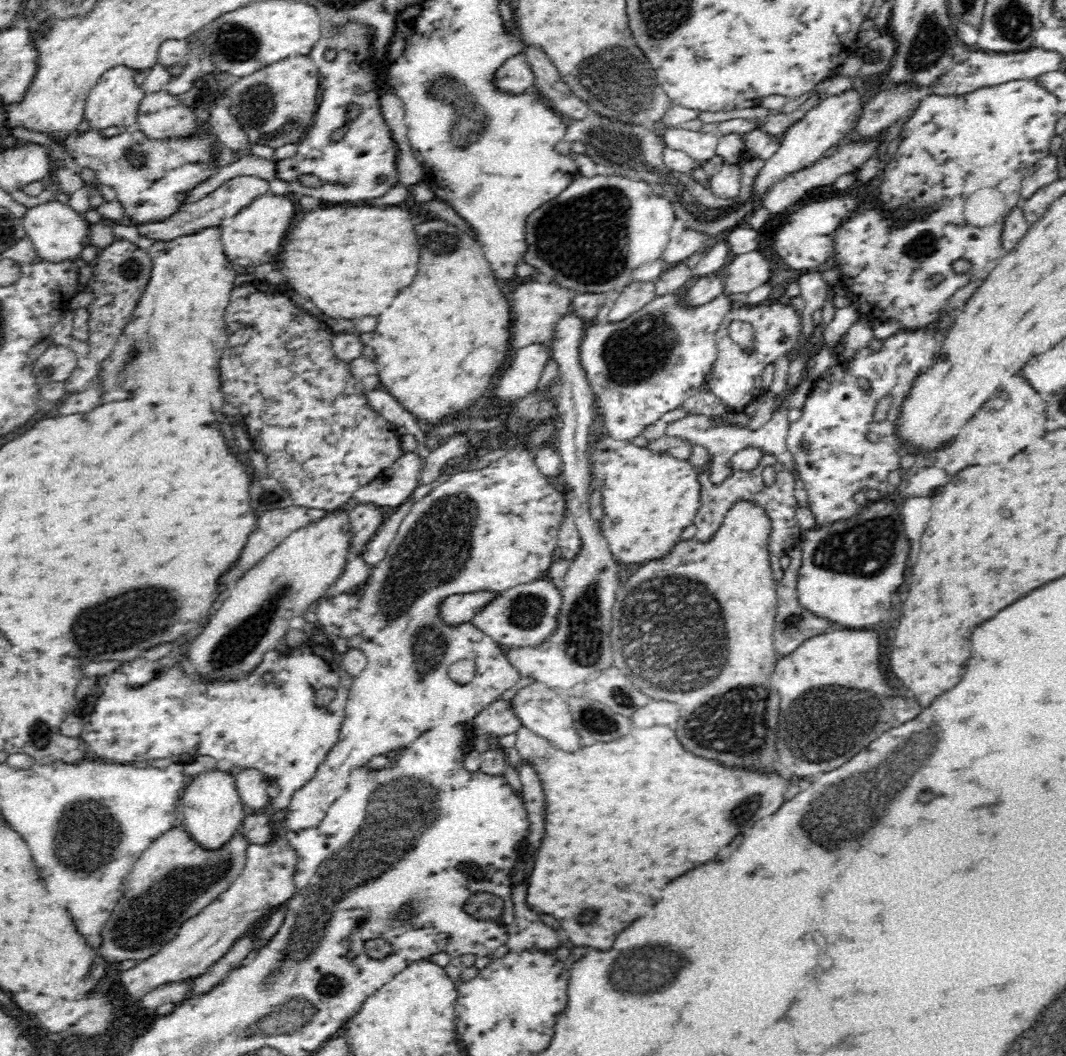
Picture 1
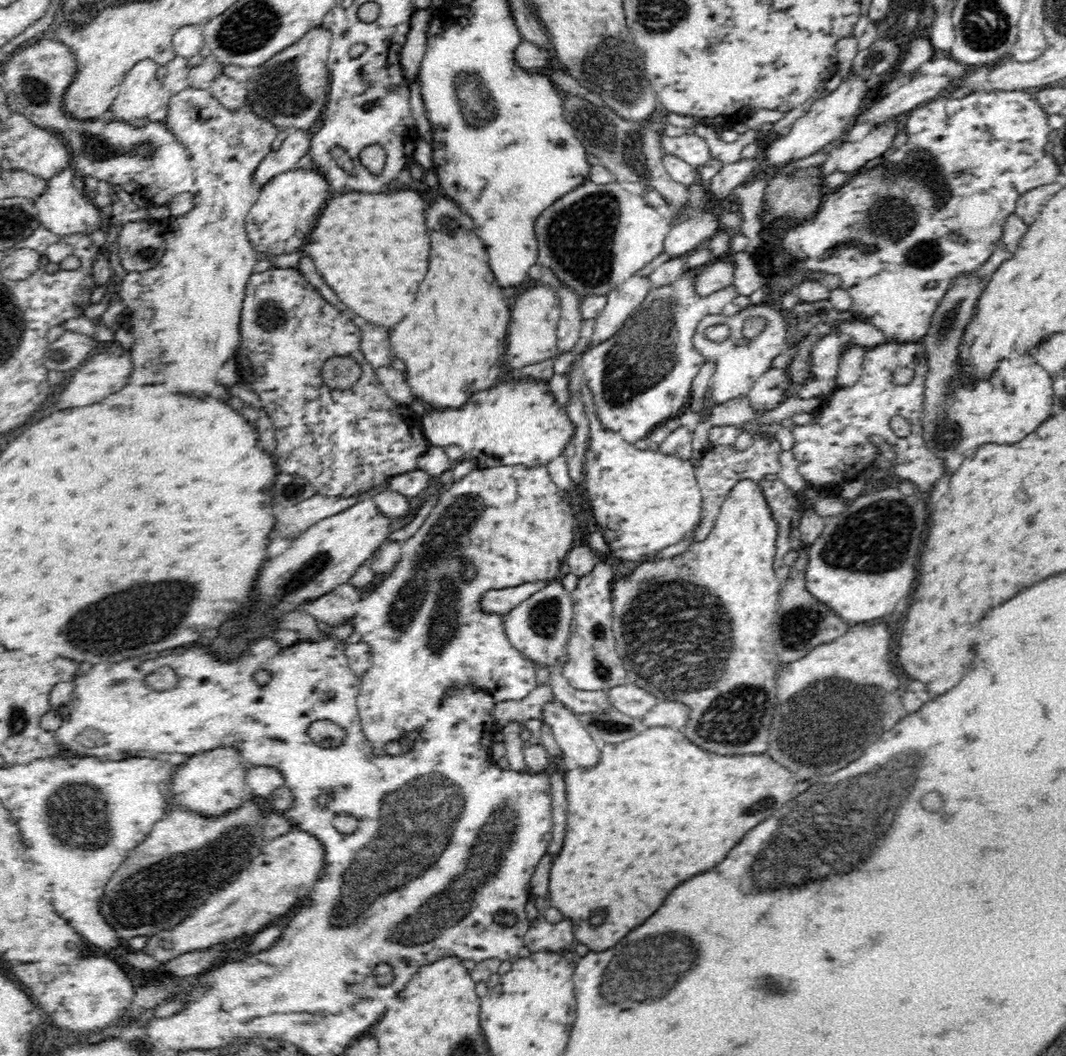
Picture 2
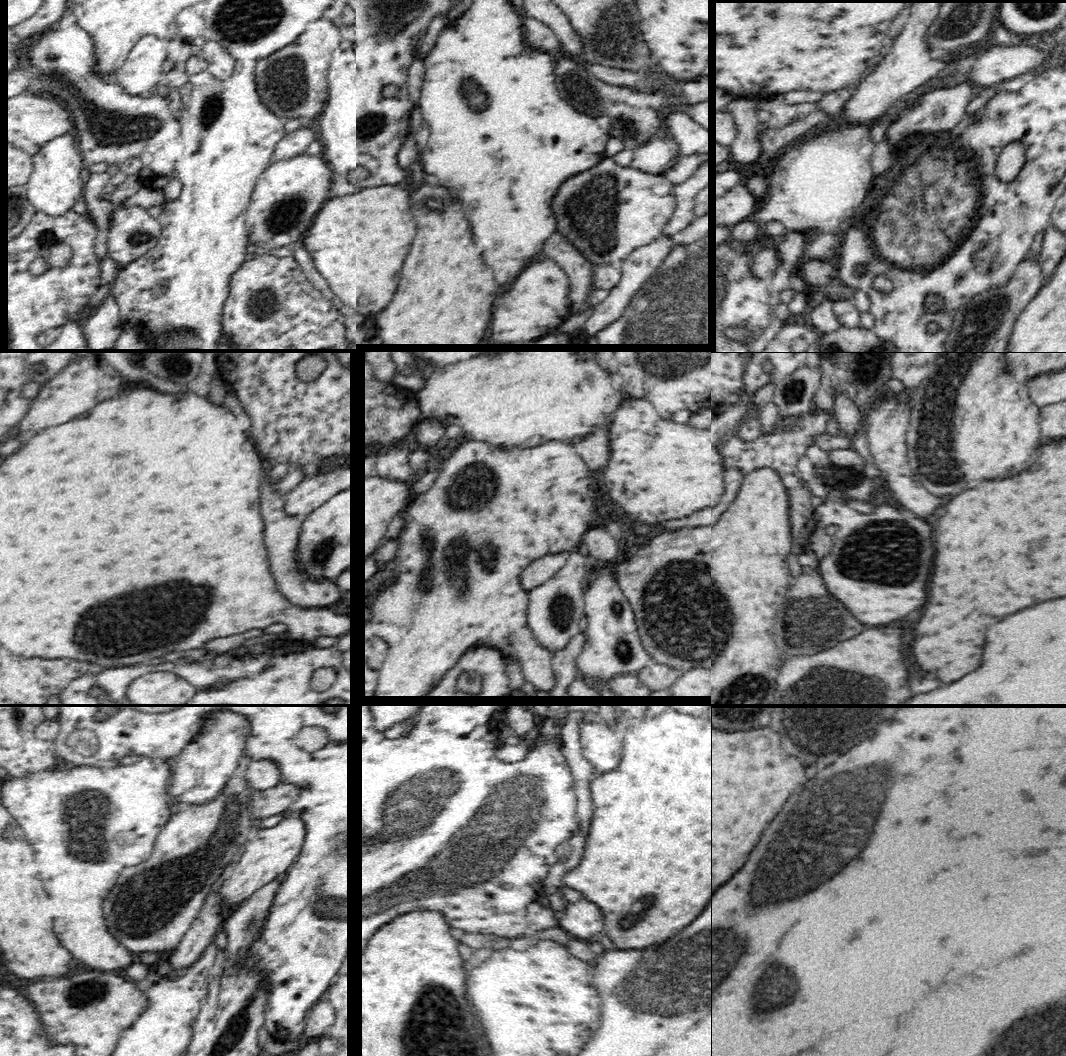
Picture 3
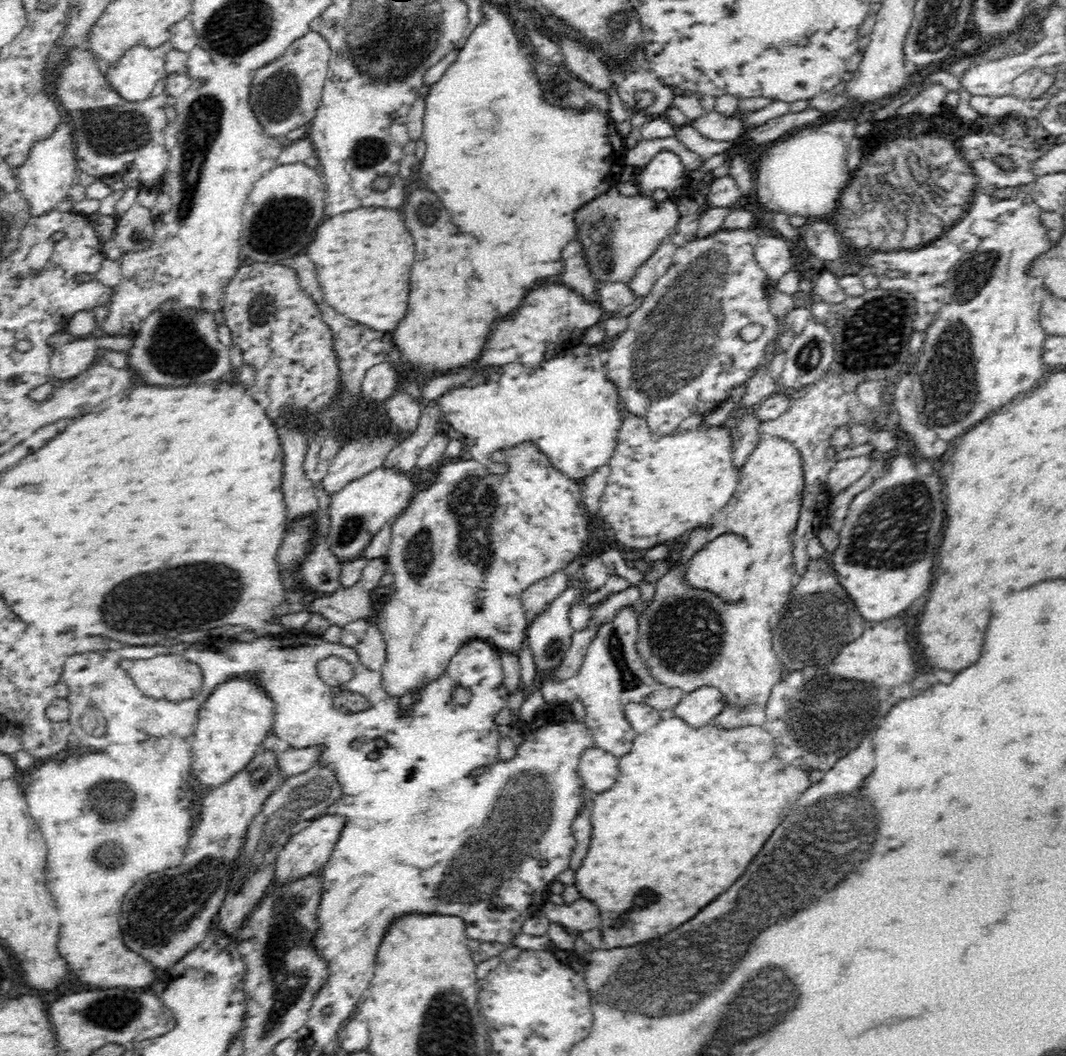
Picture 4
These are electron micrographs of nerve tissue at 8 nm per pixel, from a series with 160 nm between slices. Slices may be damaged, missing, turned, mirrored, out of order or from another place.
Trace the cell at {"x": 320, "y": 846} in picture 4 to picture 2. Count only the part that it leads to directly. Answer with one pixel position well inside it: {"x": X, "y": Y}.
{"x": 281, "y": 879}

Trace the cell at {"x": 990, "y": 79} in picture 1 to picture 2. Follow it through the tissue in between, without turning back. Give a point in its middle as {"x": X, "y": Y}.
{"x": 1056, "y": 64}

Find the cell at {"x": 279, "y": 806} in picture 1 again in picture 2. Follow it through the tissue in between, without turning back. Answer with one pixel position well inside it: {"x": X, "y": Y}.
{"x": 317, "y": 991}

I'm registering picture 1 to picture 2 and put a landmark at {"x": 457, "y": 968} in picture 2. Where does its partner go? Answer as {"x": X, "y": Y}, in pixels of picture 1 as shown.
{"x": 437, "y": 957}

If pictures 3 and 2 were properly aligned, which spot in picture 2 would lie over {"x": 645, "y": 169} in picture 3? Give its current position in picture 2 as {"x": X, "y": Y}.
{"x": 642, "y": 196}

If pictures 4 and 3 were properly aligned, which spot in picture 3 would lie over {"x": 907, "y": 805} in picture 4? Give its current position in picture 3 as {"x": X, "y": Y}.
{"x": 904, "y": 795}

